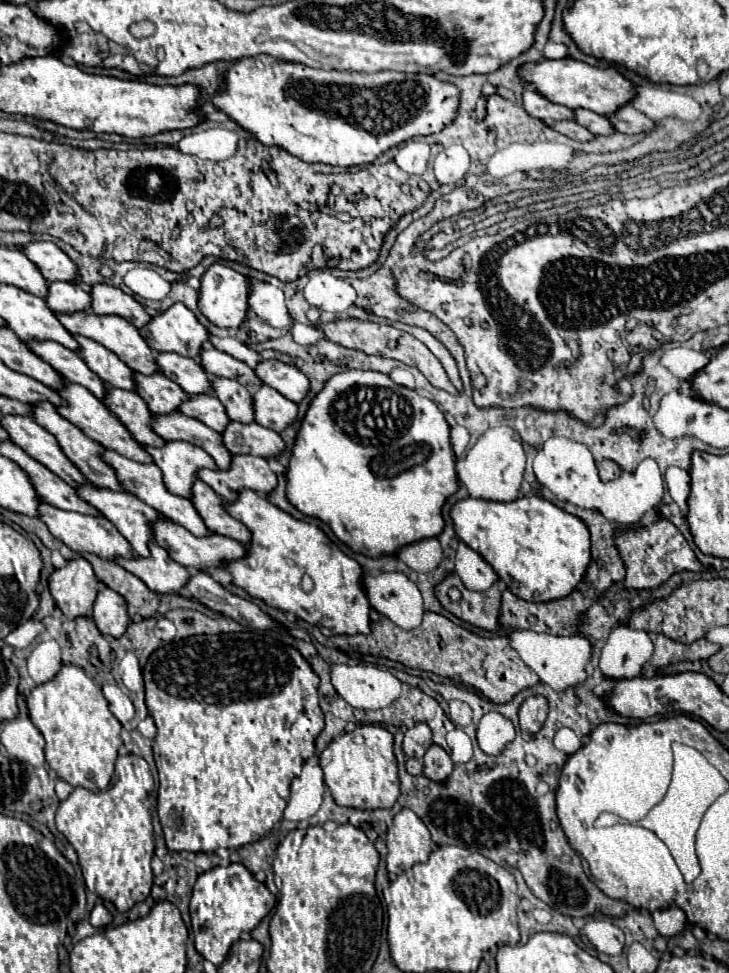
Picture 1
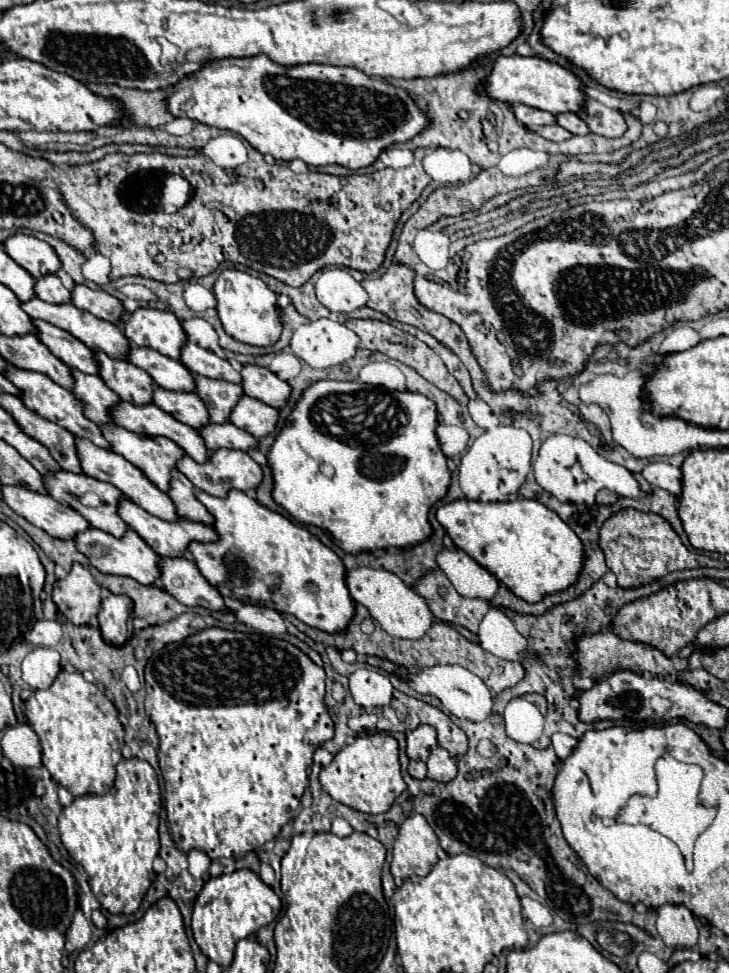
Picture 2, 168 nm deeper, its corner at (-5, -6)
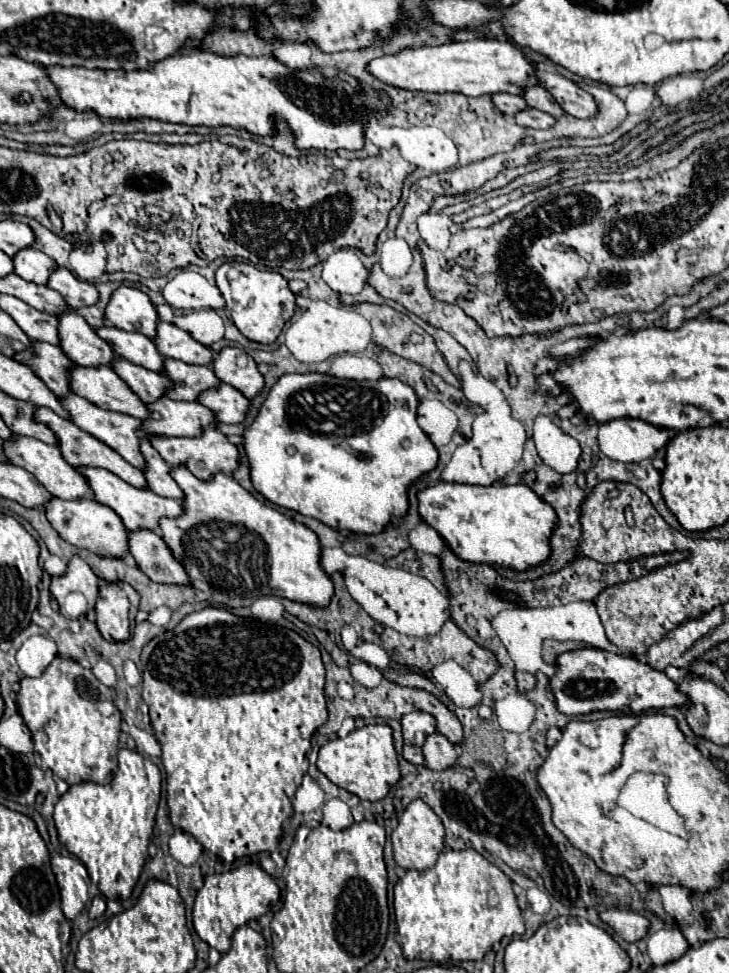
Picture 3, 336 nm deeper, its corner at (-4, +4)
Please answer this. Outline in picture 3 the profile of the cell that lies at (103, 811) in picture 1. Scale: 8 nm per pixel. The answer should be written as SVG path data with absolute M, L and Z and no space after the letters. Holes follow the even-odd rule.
M119 749L119 771L115 783L79 783L71 785L55 805L55 827L59 841L85 865L89 877L103 897L127 901L139 881L149 857L155 813L161 793L161 773L147 757L131 749Z

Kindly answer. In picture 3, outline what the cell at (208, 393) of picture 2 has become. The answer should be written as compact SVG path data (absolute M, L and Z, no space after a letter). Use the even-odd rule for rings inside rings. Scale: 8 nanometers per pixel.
M165 359L165 375L173 383L173 387L167 391L167 397L179 401L197 401L199 393L221 385L211 367L187 365L175 359Z

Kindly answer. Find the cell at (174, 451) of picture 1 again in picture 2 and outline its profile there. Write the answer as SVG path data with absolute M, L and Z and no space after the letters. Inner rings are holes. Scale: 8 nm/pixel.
M106 423L100 425L102 435L106 437L106 441L110 443L110 449L118 455L122 455L124 459L128 459L134 467L138 467L150 483L154 483L160 491L168 489L168 471L176 469L176 459L180 459L180 455L184 455L184 451L180 451L180 447L176 443L172 443L166 437L148 437L148 435L138 435L132 433L124 427L118 427L116 423Z

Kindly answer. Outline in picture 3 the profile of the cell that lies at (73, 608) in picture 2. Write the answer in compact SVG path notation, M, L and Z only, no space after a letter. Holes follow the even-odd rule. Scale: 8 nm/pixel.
M73 557L69 561L67 571L61 577L53 577L51 593L59 601L61 611L65 611L65 597L71 594L84 596L87 601L87 612L94 609L97 599L97 575L91 571L87 561L81 557Z

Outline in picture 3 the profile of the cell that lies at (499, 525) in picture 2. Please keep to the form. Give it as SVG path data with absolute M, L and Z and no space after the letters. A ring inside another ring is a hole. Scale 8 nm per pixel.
M441 483L427 487L417 493L419 499L419 513L427 525L431 525L451 547L455 555L469 563L485 563L485 565L499 565L509 567L513 571L527 571L535 565L547 561L547 553L551 553L551 533L555 531L555 511L547 501L535 497L535 491L525 483L519 485L503 485L495 483L489 487L481 485L463 485L463 483Z

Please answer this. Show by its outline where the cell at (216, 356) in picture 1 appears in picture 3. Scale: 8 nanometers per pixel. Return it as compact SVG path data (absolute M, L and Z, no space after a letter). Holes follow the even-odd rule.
M159 321L155 345L163 357L179 359L191 365L213 365L213 351L199 341L195 341L187 331L177 325Z

